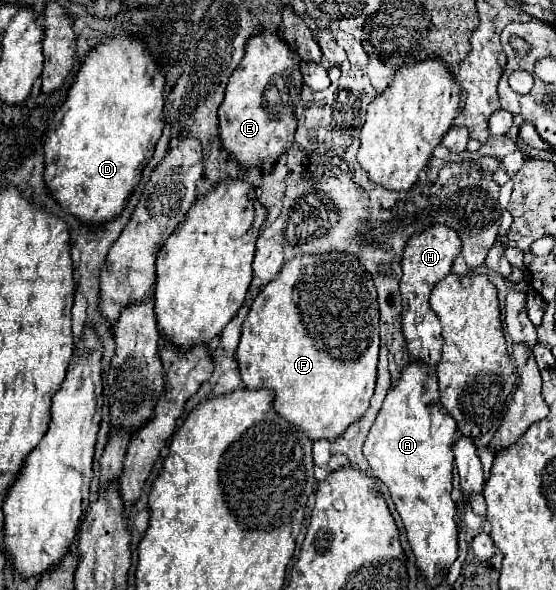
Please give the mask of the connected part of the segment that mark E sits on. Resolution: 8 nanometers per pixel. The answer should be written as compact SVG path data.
M257 33L253 35L245 45L245 57L241 59L239 67L233 71L225 99L219 107L219 135L223 139L223 149L235 157L243 167L247 165L263 165L265 161L275 163L291 145L293 145L293 133L297 129L297 117L295 107L301 95L303 77L299 71L299 55L291 51L291 47L275 33Z

